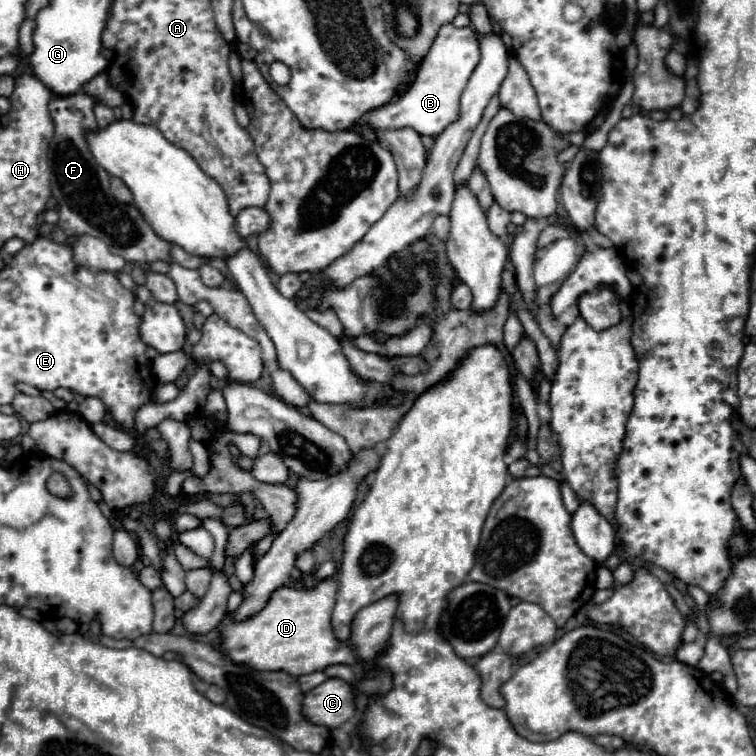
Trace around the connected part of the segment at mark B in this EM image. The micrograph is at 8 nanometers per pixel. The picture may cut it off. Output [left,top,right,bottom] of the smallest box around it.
[359,23,479,137]

